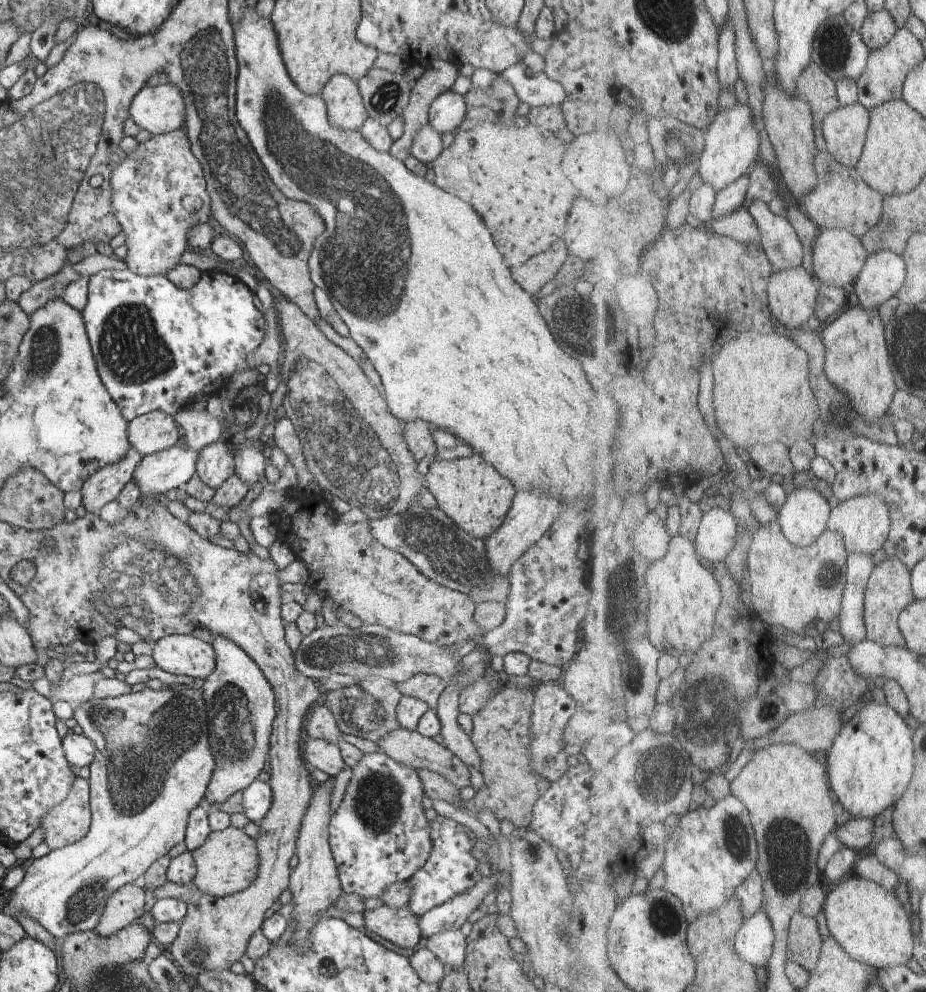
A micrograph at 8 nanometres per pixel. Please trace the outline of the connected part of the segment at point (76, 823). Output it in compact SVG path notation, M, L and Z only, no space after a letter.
M77 776L74 784L70 788L70 792L60 804L54 806L53 810L46 812L41 827L45 832L43 843L50 848L51 851L74 844L81 838L86 836L91 825L91 806L89 801L89 779Z

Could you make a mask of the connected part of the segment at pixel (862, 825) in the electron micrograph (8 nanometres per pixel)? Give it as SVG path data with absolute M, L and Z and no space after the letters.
M855 817L848 823L838 826L833 834L849 847L866 851L874 840L876 833L875 818Z

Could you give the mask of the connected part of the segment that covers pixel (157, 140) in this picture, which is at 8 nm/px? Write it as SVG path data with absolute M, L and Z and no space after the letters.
M180 129L152 135L146 142L138 143L134 152L126 155L122 164L112 172L112 208L116 220L126 233L128 254L125 263L138 276L166 276L180 264L180 257L187 250L188 232L192 226L210 220L211 196L207 191L202 165L192 154L191 144Z

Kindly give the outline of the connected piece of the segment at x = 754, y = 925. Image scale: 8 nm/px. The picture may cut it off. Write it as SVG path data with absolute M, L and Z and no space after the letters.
M764 910L749 917L737 936L737 951L756 966L767 967L776 952L777 928Z

